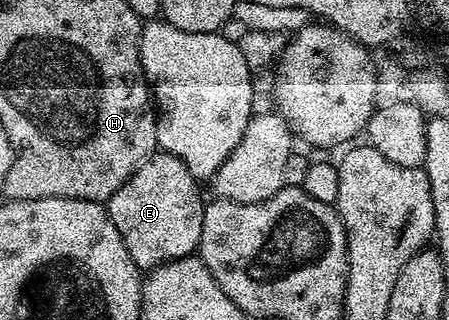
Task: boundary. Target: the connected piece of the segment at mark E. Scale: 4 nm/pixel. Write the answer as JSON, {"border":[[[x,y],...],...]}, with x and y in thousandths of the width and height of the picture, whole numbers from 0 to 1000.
{"border":[[[343,478],[241,622],[238,656],[247,691],[256,691],[256,716],[265,716],[265,741],[274,741],[274,766],[283,766],[283,791],[292,791],[292,816],[301,816],[307,841],[339,841],[361,816],[428,800],[445,775],[459,625],[448,622],[448,597],[439,584],[445,584],[443,563],[408,503],[399,503],[399,491]]]}

